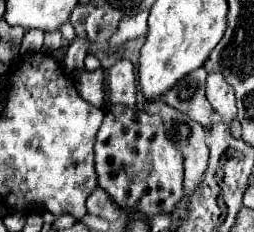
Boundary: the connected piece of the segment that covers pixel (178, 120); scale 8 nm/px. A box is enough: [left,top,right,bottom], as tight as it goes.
[143,99,209,195]

